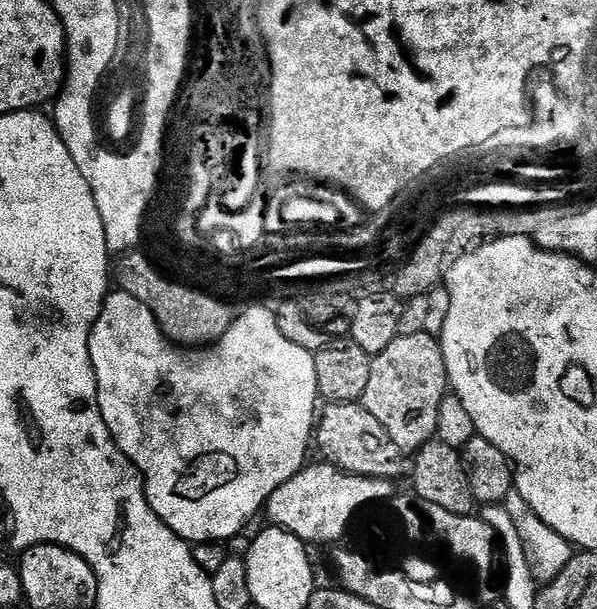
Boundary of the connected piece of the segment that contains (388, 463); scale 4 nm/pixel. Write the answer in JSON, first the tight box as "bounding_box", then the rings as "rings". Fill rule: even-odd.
{"bounding_box":[314,403,406,481],"rings":[[[328,403],[323,406],[314,430],[314,441],[325,453],[327,460],[335,465],[337,470],[353,473],[355,477],[377,477],[383,481],[392,481],[400,472],[405,472],[406,454],[403,449],[386,435],[386,427],[364,409],[363,404]]]}

